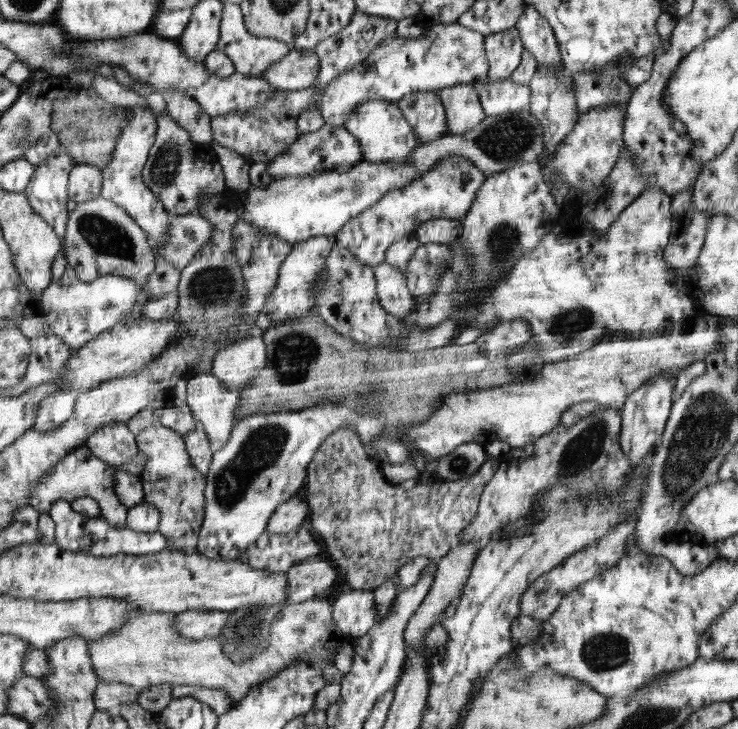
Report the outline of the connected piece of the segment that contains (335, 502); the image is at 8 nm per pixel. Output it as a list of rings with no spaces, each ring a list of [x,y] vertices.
[[[354,426],[340,428],[320,445],[311,464],[307,468],[306,502],[310,508],[310,524],[314,534],[324,544],[324,555],[328,560],[339,566],[340,574],[346,576],[350,588],[365,591],[374,590],[387,578],[398,586],[400,565],[416,557],[441,559],[457,543],[457,536],[476,516],[480,498],[487,482],[495,476],[501,459],[489,456],[487,461],[468,478],[456,481],[439,482],[432,486],[417,484],[410,490],[404,490],[400,485],[390,484],[382,473],[380,464],[366,452],[363,442],[358,438]]]

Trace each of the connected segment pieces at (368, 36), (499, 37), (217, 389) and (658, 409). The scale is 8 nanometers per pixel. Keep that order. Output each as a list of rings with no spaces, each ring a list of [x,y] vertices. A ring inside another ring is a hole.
[[[356,12],[350,23],[346,24],[338,33],[326,40],[319,42],[313,49],[320,59],[319,76],[315,81],[314,87],[323,89],[328,87],[332,80],[339,77],[343,72],[358,66],[364,62],[368,55],[375,50],[375,48],[386,40],[397,30],[397,21],[394,19],[383,18],[380,16],[366,15],[365,13]]]
[[[515,27],[487,35],[487,54],[490,62],[487,83],[508,79],[521,63],[523,51],[523,42]]]
[[[196,373],[188,380],[187,399],[189,409],[200,421],[204,433],[211,440],[211,449],[215,452],[223,448],[231,439],[234,425],[234,411],[241,399],[240,392],[232,391],[211,373]]]
[[[658,375],[654,381],[648,381],[640,389],[626,398],[620,414],[623,416],[623,428],[620,434],[623,453],[629,463],[641,462],[658,444],[667,422],[671,417],[671,407],[674,405],[675,379],[668,375]]]

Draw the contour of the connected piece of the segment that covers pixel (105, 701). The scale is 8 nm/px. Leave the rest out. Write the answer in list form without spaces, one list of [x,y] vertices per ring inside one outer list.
[[[100,681],[93,694],[95,708],[100,711],[118,711],[126,702],[138,702],[140,691],[133,686]]]

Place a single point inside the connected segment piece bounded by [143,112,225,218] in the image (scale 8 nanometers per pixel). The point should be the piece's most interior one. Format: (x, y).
(179, 170)

